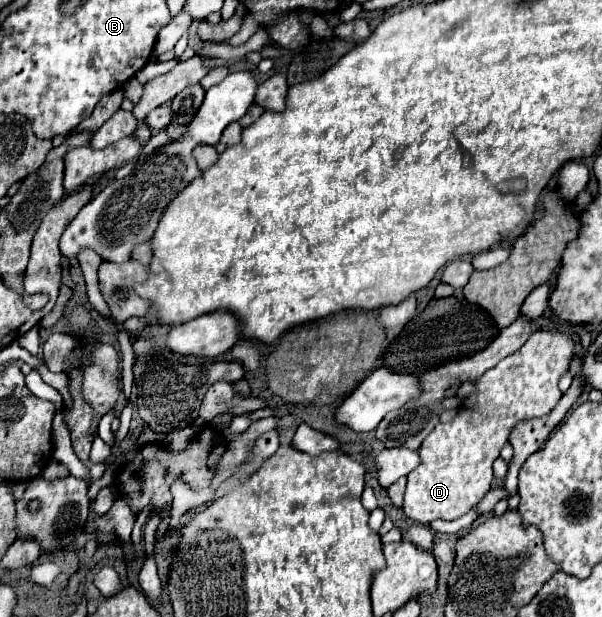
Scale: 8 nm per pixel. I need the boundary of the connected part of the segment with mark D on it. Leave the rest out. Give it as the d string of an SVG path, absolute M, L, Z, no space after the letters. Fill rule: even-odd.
M535 331L517 353L501 359L493 369L489 369L485 375L475 379L475 393L463 401L457 417L449 423L439 423L425 437L419 449L423 463L415 471L411 471L407 477L407 489L405 489L405 501L403 501L405 515L417 523L429 525L435 519L453 521L465 515L469 509L473 509L491 489L491 483L493 483L491 465L499 457L501 447L509 441L511 429L519 421L549 415L553 407L557 405L557 401L561 399L563 393L559 391L559 377L565 371L569 371L573 349L575 349L575 343L571 333Z

